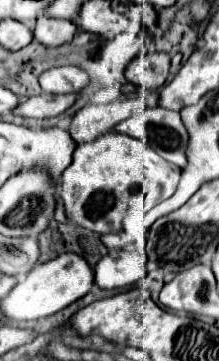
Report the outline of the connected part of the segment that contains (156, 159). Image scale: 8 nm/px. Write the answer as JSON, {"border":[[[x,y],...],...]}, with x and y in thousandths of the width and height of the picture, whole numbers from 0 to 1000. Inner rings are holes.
{"border":[[[489,366],[443,388],[352,399],[333,449],[279,482],[269,543],[315,609],[452,648],[543,643],[571,598],[598,587],[662,593],[763,554],[808,521],[817,482],[826,465],[744,443],[644,388],[543,366]]]}

